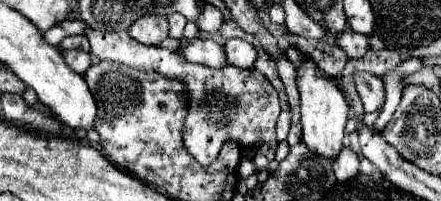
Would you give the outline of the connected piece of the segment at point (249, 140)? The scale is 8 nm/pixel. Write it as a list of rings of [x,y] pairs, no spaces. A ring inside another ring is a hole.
[[[86,30],[92,54],[100,60],[120,62],[138,70],[154,70],[164,74],[164,78],[174,78],[184,84],[188,100],[188,116],[182,128],[186,150],[204,166],[212,164],[226,140],[238,142],[242,148],[254,148],[254,166],[264,170],[276,154],[276,120],[280,116],[280,100],[274,86],[264,74],[256,70],[242,70],[236,66],[224,66],[220,70],[208,68],[204,64],[186,62],[178,52],[166,50],[162,46],[144,46],[136,42],[128,32],[100,32]]]

